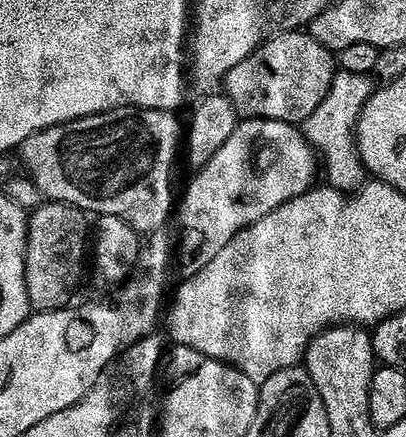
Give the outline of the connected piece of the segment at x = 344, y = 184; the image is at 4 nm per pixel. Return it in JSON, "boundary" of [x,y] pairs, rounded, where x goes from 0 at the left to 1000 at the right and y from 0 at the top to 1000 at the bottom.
{"boundary":[[[833,156],[815,181],[815,199],[805,199],[805,217],[796,217],[786,245],[776,245],[776,254],[766,254],[746,279],[751,318],[781,352],[796,380],[796,405],[810,412],[803,416],[818,430],[867,437],[887,432],[904,412],[901,382],[879,350],[874,297],[884,263],[921,201],[924,185],[911,169]]]}

